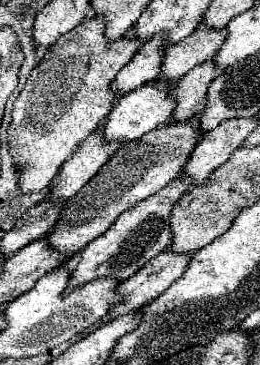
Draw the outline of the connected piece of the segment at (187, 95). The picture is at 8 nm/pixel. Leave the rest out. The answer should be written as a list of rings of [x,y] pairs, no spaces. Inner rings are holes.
[[[214,60],[204,62],[202,66],[190,70],[186,78],[180,78],[178,86],[174,86],[172,96],[178,100],[176,110],[172,112],[174,120],[186,120],[194,114],[202,112],[206,108],[206,92],[210,82],[220,76],[218,70],[214,70]]]

